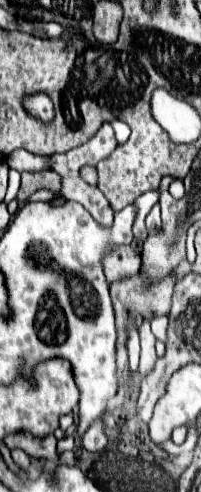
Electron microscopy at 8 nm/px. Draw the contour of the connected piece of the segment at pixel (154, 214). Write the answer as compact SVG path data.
M157 203L146 216L146 228L149 233L156 232L160 228L161 223L161 210L159 203Z

